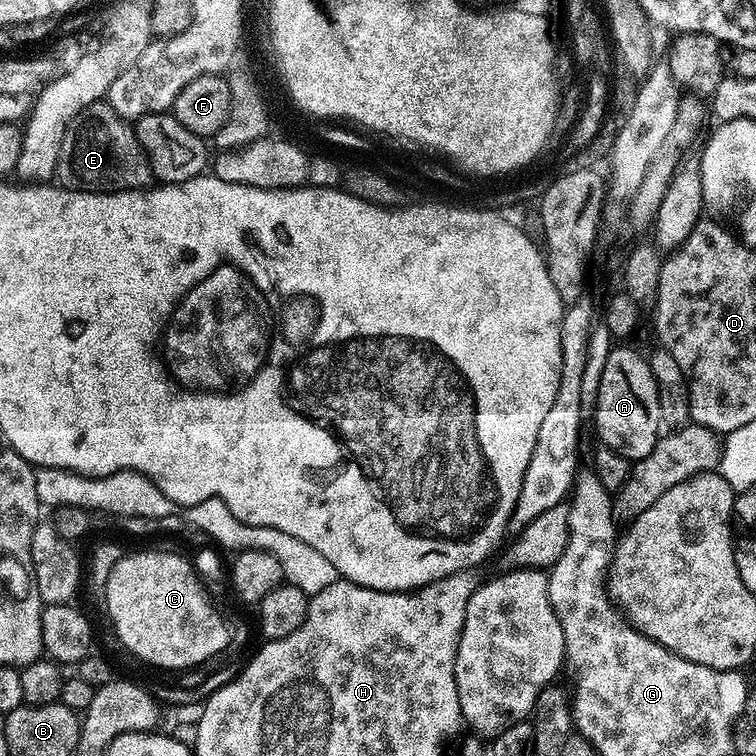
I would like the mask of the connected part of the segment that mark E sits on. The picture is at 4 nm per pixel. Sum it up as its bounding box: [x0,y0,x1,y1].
[55,102,153,192]

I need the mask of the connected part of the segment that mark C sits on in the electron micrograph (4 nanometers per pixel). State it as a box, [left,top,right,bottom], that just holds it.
[104,552,230,670]

